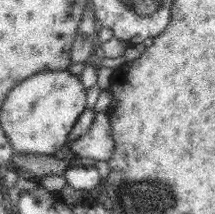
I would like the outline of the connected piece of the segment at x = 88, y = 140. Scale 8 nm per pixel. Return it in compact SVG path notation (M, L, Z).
M96 112L90 129L76 141L71 141L70 149L80 158L94 161L108 161L116 151L112 139L111 118L106 112Z

